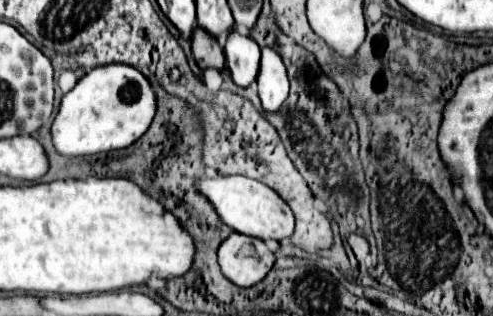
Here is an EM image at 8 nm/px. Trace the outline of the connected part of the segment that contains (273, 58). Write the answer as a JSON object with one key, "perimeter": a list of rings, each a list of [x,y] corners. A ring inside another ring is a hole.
{"perimeter":[[[265,47],[261,49],[261,67],[259,67],[259,97],[265,113],[275,113],[287,101],[289,95],[289,79],[285,73],[285,65],[281,57]]]}

